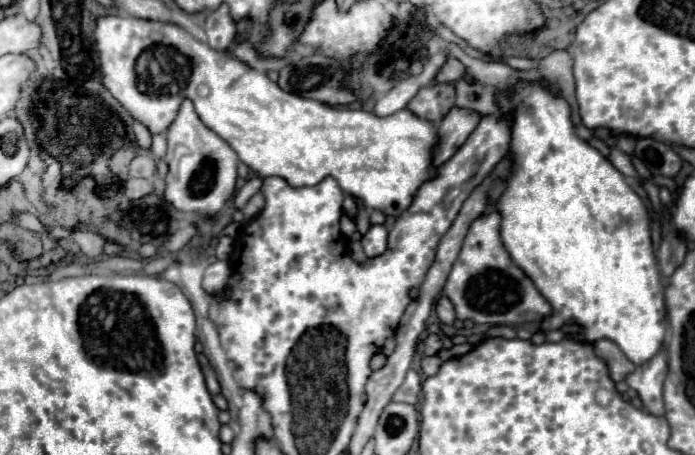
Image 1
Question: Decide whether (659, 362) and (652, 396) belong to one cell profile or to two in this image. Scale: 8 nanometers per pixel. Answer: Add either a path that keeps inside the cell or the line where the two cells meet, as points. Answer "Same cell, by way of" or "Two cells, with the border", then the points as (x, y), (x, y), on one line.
Same cell, by way of (648, 387)

